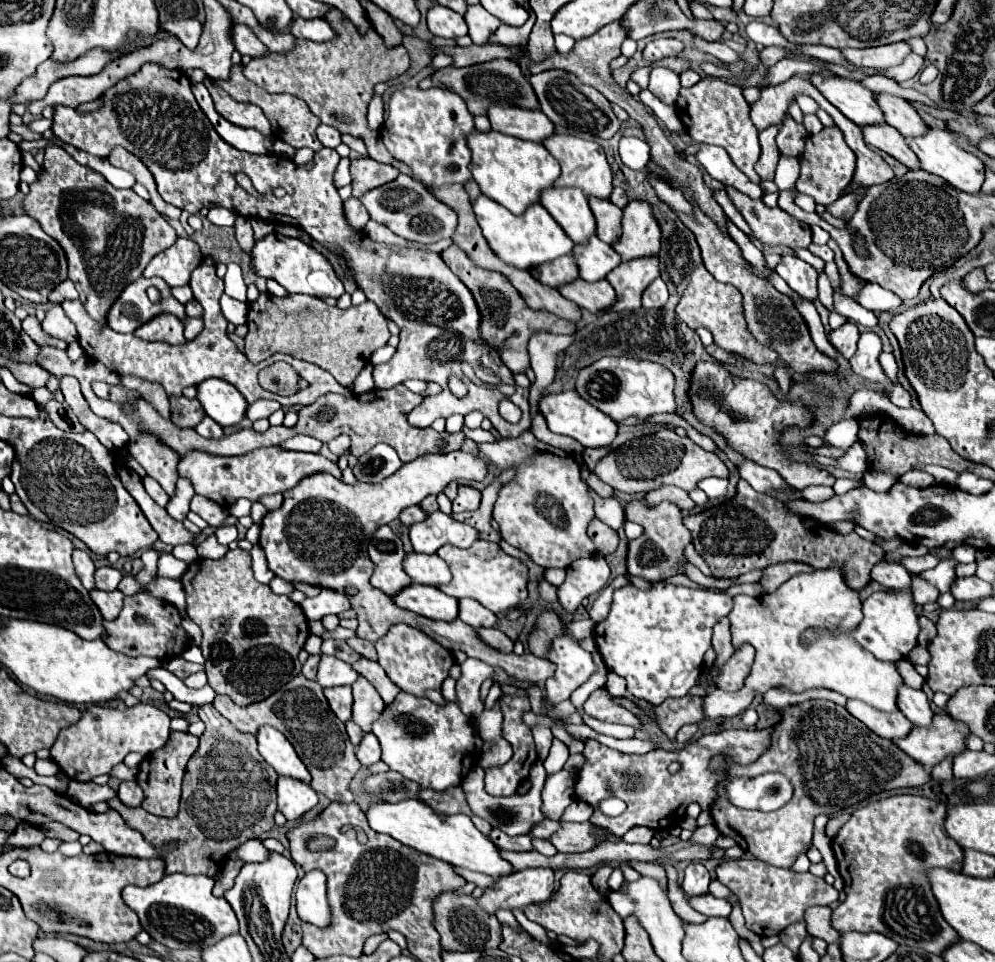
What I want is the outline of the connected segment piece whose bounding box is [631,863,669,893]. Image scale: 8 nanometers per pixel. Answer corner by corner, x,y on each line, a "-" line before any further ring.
631,863
631,867
635,867
641,875
647,875
647,877
657,879
659,885
663,887
663,891
669,893
669,887
667,887
667,873
665,873
663,865
659,865
659,863

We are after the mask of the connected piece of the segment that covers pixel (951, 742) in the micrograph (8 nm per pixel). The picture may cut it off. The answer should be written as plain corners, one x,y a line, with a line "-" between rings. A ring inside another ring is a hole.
939,713
933,727
913,727
913,731
895,745
923,767
935,767
945,757
963,753
967,749
965,741
969,735
971,731
965,723

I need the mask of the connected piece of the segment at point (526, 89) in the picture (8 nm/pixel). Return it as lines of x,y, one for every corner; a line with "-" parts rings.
491,59
487,63
477,63
471,67
443,67
435,71
433,75
425,77
419,87
429,89
429,87
445,87
451,89
453,93
461,95
473,115
485,115
489,107
499,105
499,107
521,107
521,109
537,109
537,95
529,83
529,77
521,71
519,63
513,59

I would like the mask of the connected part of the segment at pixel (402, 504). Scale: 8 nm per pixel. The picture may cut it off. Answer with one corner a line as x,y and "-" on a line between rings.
465,451
417,457
415,461
405,463
397,473
393,473
391,477
387,477
377,485
371,483
347,485
341,479
335,479
333,475
311,475
311,479
305,479
305,483
293,487
293,491
283,493
285,501
281,509
269,511
263,517
259,545
267,555
269,569
285,581
309,583
315,587
333,589
337,593
343,593
349,587
353,587
357,593
347,595
347,599
353,611
357,613
357,621
359,621
357,637
375,643
379,637
383,637
389,631
389,627
397,623
407,623
411,627
417,627
419,631
423,631
425,635
429,635
449,651
461,649
469,657
481,659
489,665
503,667
509,673
509,677
517,681
543,685
545,679
549,679
555,673
555,663
551,663
549,659
541,659
535,655
515,655
515,653
503,655
499,651
493,651
491,647
485,647
485,643
477,639
475,629
463,623
461,619
453,623
433,623
433,619
425,619
421,615
415,615
413,611
401,609
399,605
393,603
389,595
375,589
369,581
375,571
375,565
367,557
365,549
369,545
369,539
373,537
373,531
397,519
405,507
419,505
431,493
433,495
441,493
451,481
457,479
481,481
485,475
487,475
487,463

